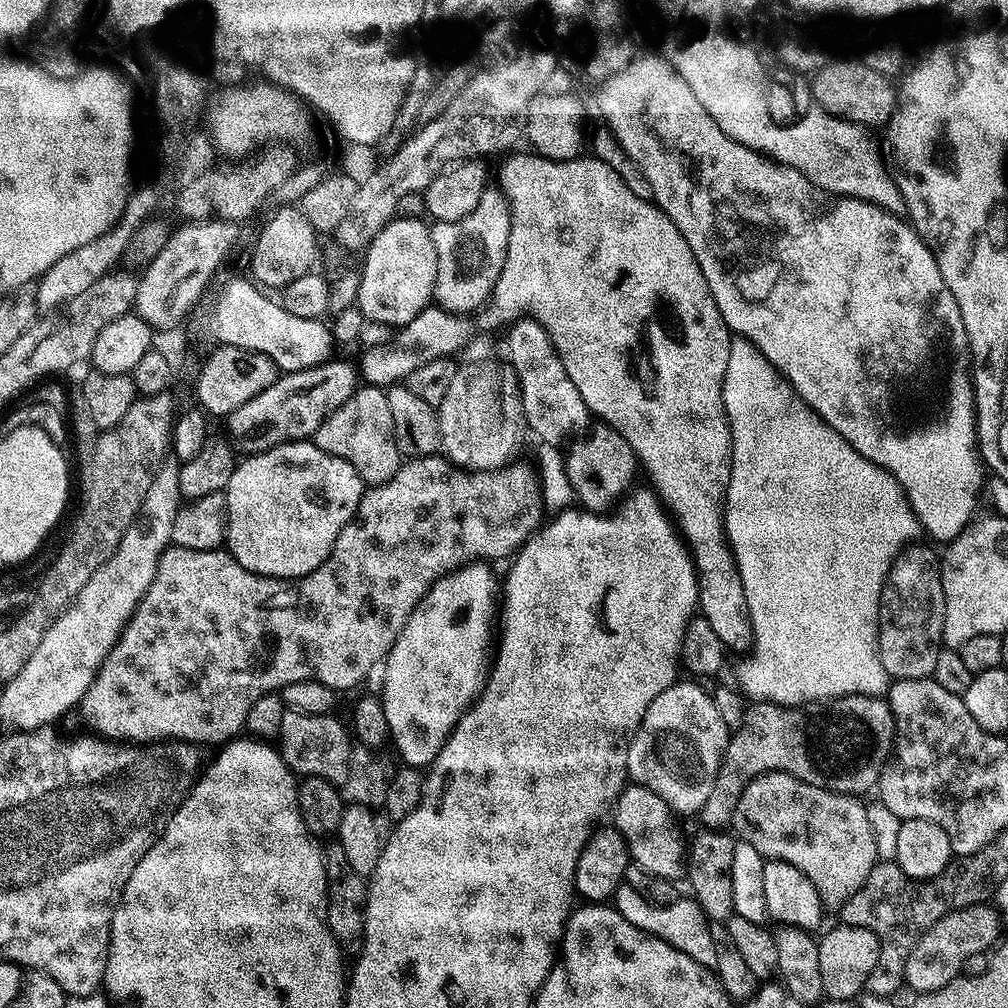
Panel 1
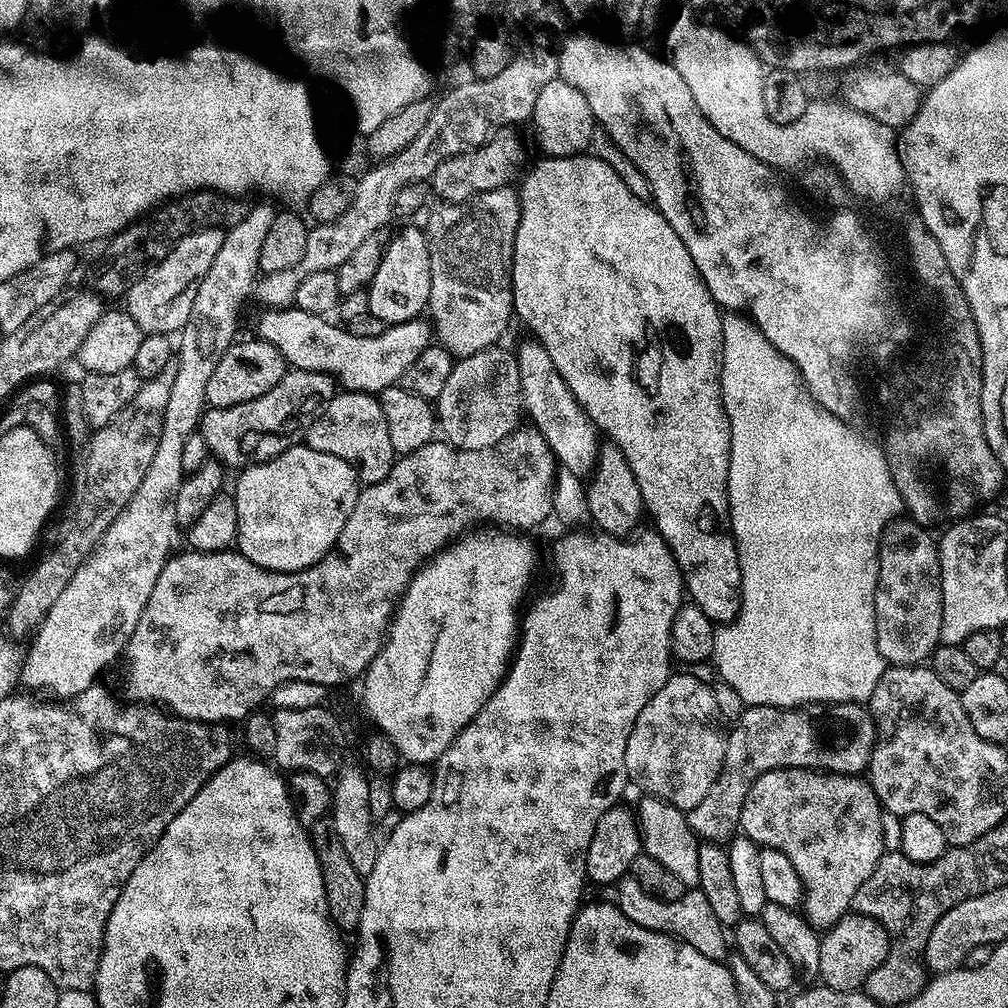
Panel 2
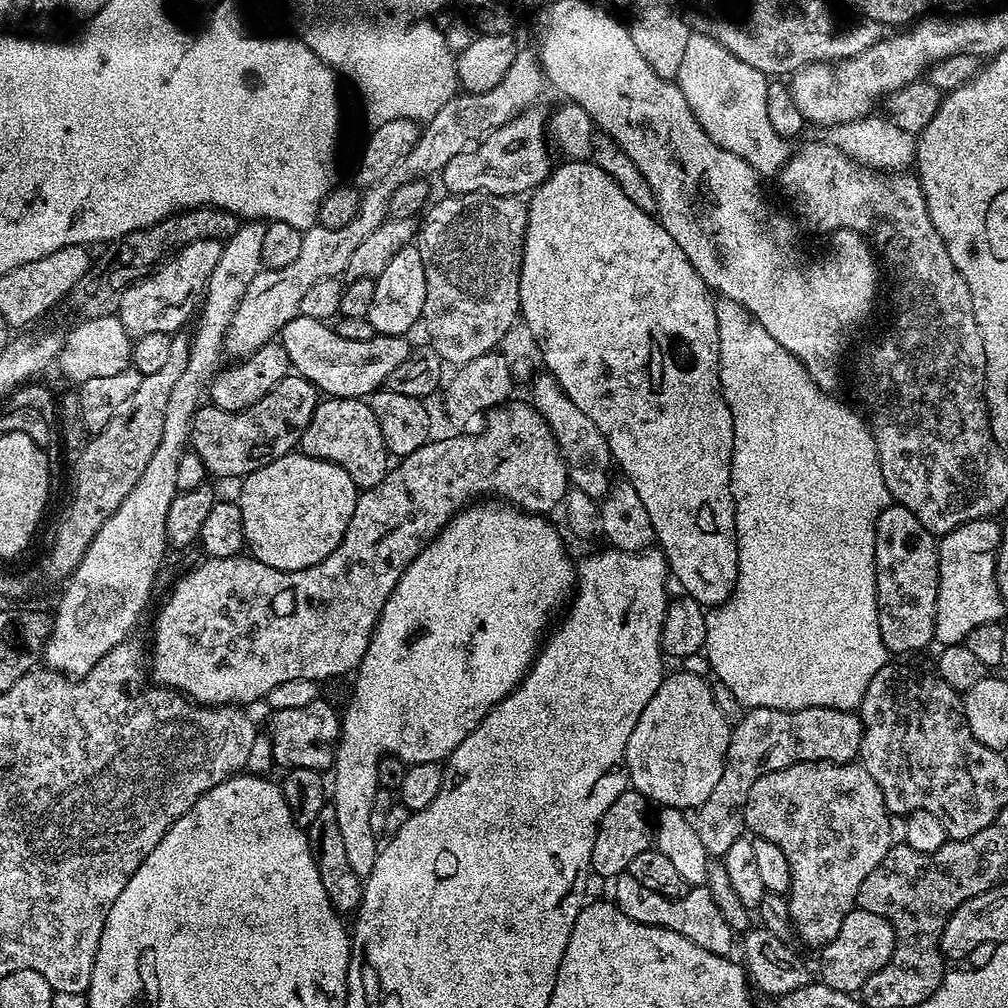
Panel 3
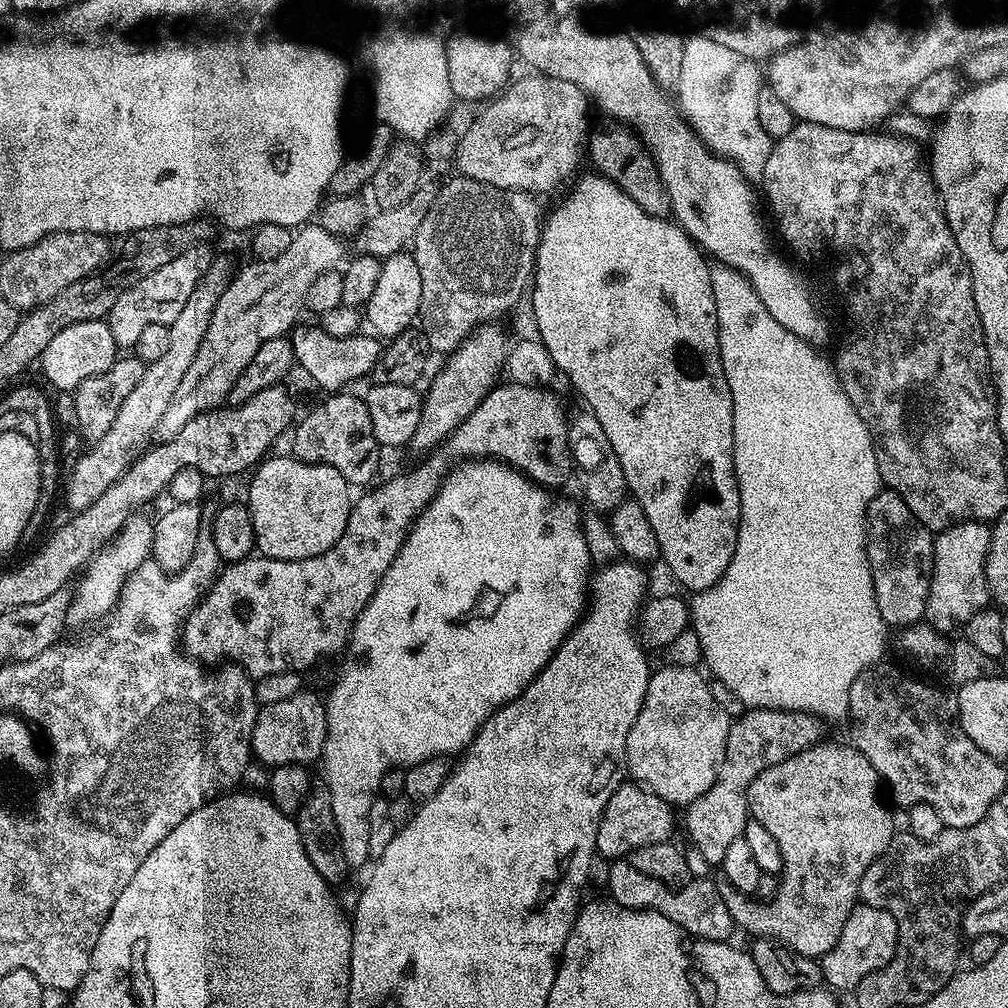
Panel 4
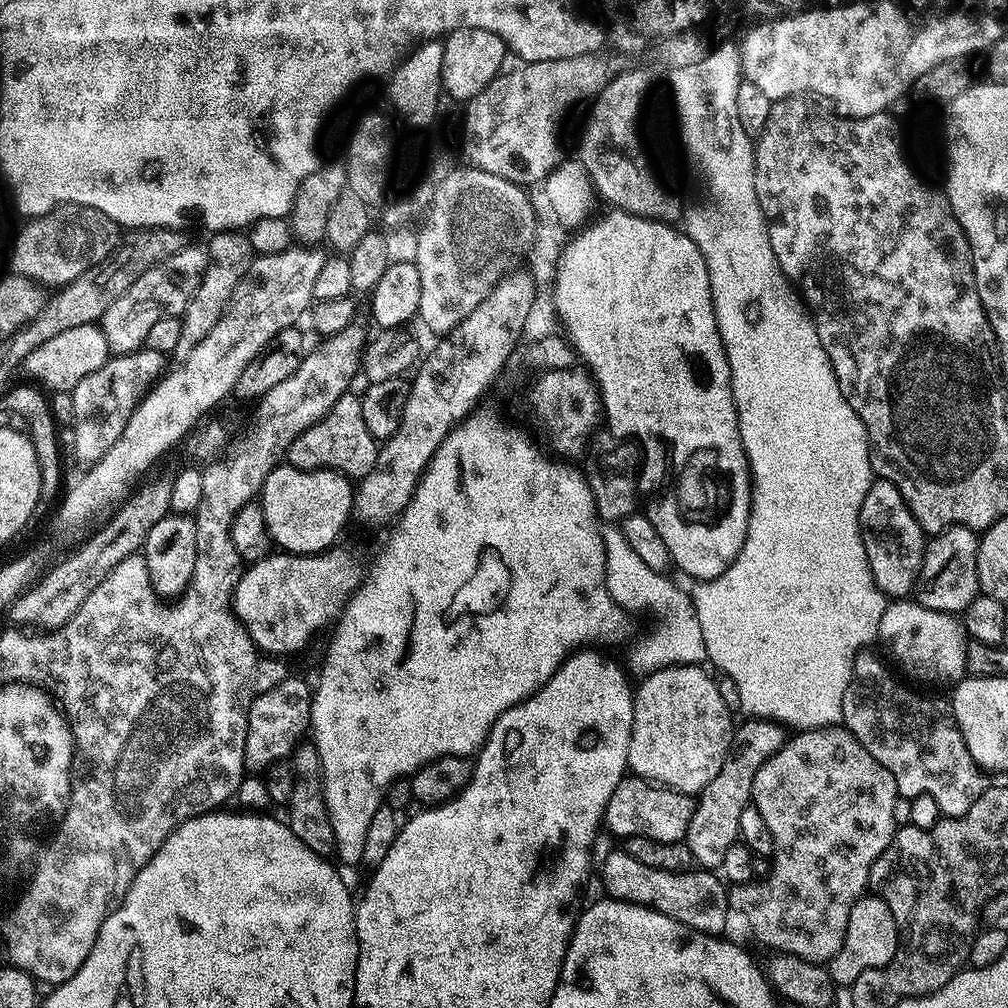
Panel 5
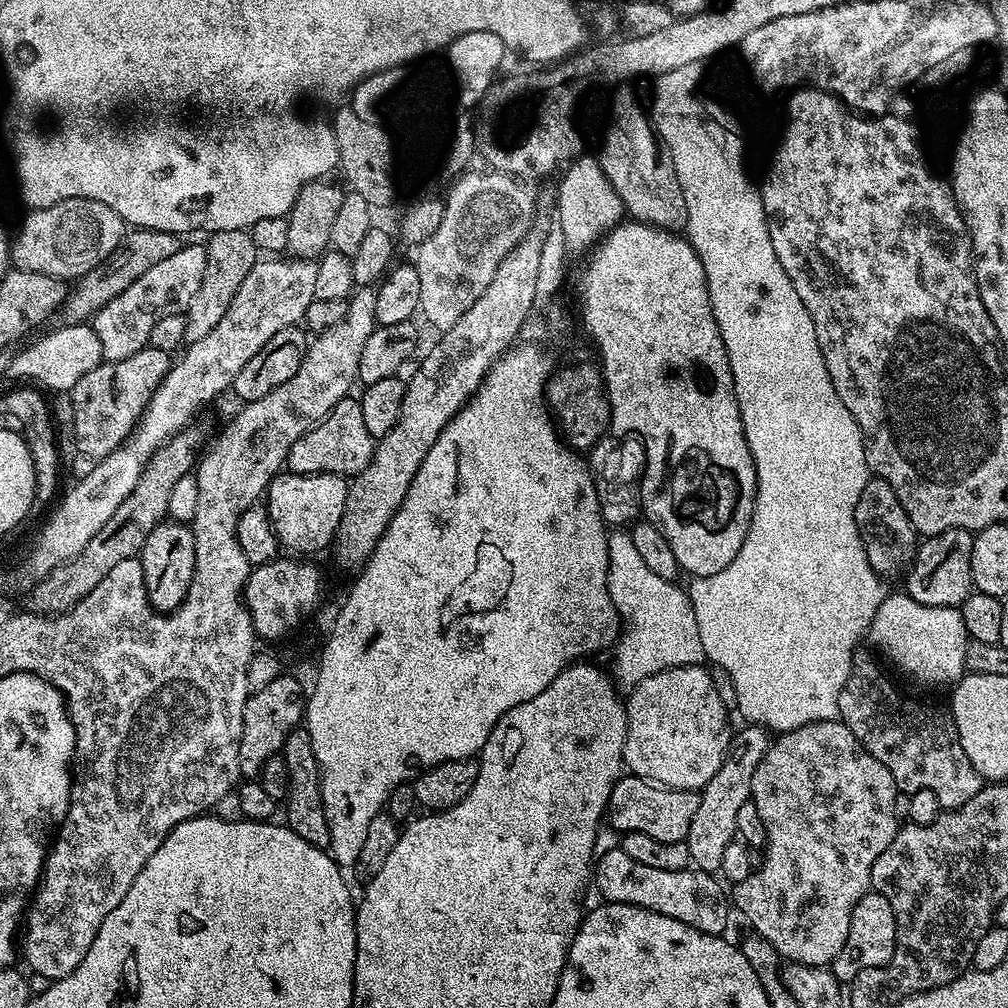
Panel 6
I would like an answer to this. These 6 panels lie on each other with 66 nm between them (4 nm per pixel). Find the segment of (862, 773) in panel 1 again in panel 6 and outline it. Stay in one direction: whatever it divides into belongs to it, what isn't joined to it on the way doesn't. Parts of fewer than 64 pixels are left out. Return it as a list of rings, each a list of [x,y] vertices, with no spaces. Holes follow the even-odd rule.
[[[744,726],[741,732],[739,729],[733,735],[722,766],[718,766],[718,774],[714,774],[714,778],[710,778],[710,782],[704,785],[700,792],[698,810],[694,813],[694,822],[690,822],[686,841],[692,864],[699,871],[719,873],[722,853],[726,851],[726,846],[730,846],[732,840],[737,839],[738,809],[742,807],[742,802],[750,799],[754,770],[758,770],[758,762],[762,762],[769,747],[769,729],[759,726]]]

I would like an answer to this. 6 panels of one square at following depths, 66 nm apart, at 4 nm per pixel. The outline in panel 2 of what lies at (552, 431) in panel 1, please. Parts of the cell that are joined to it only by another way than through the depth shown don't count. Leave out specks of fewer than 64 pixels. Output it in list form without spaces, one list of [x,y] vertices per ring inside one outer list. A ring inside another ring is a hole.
[[[536,339],[528,341],[515,349],[518,374],[521,375],[521,390],[523,392],[522,408],[526,416],[532,420],[531,427],[537,428],[546,438],[550,450],[557,461],[571,474],[581,478],[587,477],[596,467],[598,451],[598,429],[592,419],[586,414],[584,407],[577,402],[570,386],[554,370],[554,362],[550,362],[550,354],[546,354],[546,346],[542,346]]]

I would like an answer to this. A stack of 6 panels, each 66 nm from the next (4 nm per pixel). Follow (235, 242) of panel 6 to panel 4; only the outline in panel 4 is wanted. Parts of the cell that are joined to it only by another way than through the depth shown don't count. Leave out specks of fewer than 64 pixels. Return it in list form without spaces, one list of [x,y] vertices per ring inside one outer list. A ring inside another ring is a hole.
[[[213,255],[194,294],[190,294],[190,299],[186,306],[182,306],[178,318],[174,318],[174,322],[168,325],[170,347],[166,349],[166,354],[162,354],[158,362],[145,367],[138,386],[134,386],[134,390],[130,390],[130,395],[126,397],[126,402],[118,406],[118,418],[114,418],[114,426],[110,426],[110,430],[106,430],[106,434],[89,447],[92,448],[89,452],[84,452],[77,458],[76,465],[72,468],[72,477],[69,480],[67,477],[66,480],[68,504],[73,513],[81,512],[98,502],[98,498],[102,498],[102,494],[106,494],[106,490],[110,490],[110,486],[114,486],[124,472],[131,468],[132,461],[149,447],[158,422],[162,422],[162,414],[166,414],[166,406],[170,406],[186,370],[190,370],[190,362],[194,362],[194,354],[198,354],[198,346],[202,346],[202,338],[206,338],[214,306],[218,306],[218,298],[222,298],[222,294],[228,289],[233,275],[231,258]]]

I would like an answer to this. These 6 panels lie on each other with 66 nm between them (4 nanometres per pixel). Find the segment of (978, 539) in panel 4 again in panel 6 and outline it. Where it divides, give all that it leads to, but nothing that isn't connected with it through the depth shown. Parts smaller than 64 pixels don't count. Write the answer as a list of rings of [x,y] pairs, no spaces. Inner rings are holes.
[[[951,528],[937,536],[927,537],[917,547],[916,559],[907,569],[906,595],[914,598],[914,602],[922,602],[926,606],[959,608],[966,597],[971,596],[974,591],[970,568],[972,537],[973,533],[967,528]]]

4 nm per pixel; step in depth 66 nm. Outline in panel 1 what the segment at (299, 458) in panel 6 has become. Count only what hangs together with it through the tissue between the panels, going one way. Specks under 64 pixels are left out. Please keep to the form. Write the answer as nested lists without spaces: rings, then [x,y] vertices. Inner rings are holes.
[[[380,386],[357,387],[353,396],[346,398],[346,402],[342,402],[342,406],[338,406],[338,410],[330,413],[322,422],[322,426],[318,426],[314,442],[319,448],[326,450],[326,454],[334,454],[350,462],[350,466],[358,470],[358,474],[368,486],[385,484],[390,478],[394,478],[394,474],[400,469],[402,463],[402,457],[394,438],[394,418],[390,418],[388,393]]]

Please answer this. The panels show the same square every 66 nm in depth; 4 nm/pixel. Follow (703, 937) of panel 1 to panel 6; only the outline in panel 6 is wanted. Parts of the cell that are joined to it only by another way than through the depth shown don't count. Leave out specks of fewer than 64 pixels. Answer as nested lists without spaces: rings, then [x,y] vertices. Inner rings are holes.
[[[618,846],[610,850],[610,854],[602,854],[595,861],[594,884],[595,880],[604,895],[603,899],[614,904],[633,904],[666,918],[674,918],[711,936],[721,935],[728,924],[730,904],[726,899],[725,885],[710,872],[693,870],[691,867],[682,870],[653,870],[651,866],[642,866],[642,862],[634,862],[634,858],[630,858],[630,854]]]

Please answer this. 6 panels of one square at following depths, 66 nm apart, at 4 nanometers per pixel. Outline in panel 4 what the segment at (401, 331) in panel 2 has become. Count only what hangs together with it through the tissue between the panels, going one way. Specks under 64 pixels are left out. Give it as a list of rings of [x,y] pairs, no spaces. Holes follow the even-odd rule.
[[[319,326],[308,329],[299,328],[297,327],[290,336],[292,349],[296,355],[296,364],[304,367],[305,374],[322,388],[343,389],[351,380],[360,380],[367,372],[369,375],[381,358],[382,344],[375,335],[357,334],[348,336],[345,340],[339,340],[326,334]]]

